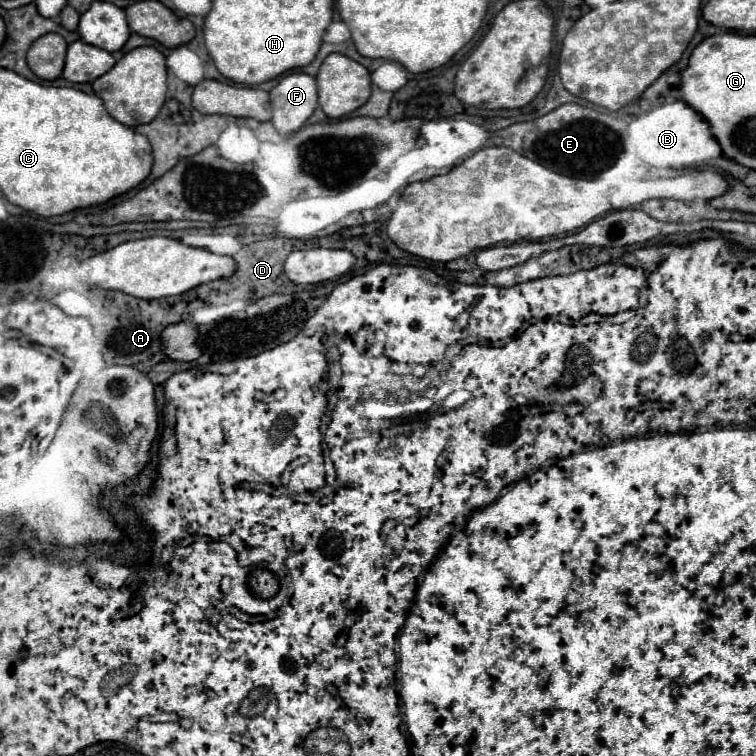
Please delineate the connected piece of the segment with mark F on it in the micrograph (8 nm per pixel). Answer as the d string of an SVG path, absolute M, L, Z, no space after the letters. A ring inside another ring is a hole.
M303 72L287 74L269 92L273 126L279 134L291 134L299 130L317 108L317 82Z

